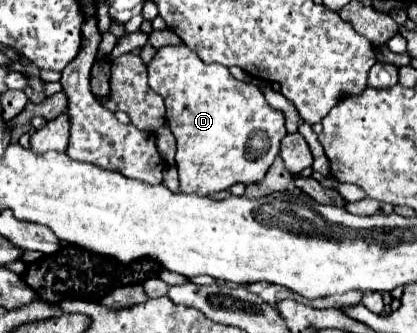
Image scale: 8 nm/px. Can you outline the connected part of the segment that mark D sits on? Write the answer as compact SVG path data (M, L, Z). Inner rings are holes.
M186 45L162 47L148 65L150 87L164 97L166 121L176 137L180 191L212 195L234 183L258 183L286 137L284 117L274 111L256 85L242 83L224 65L204 65Z

